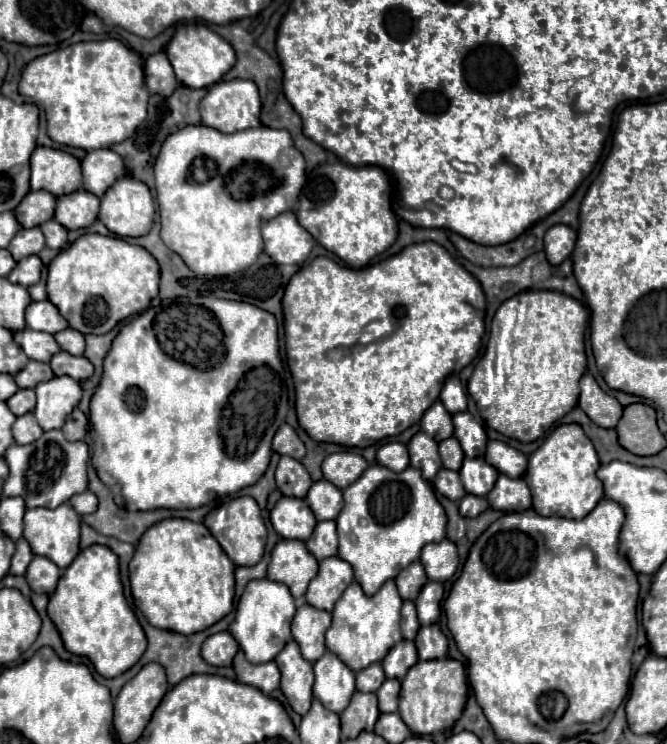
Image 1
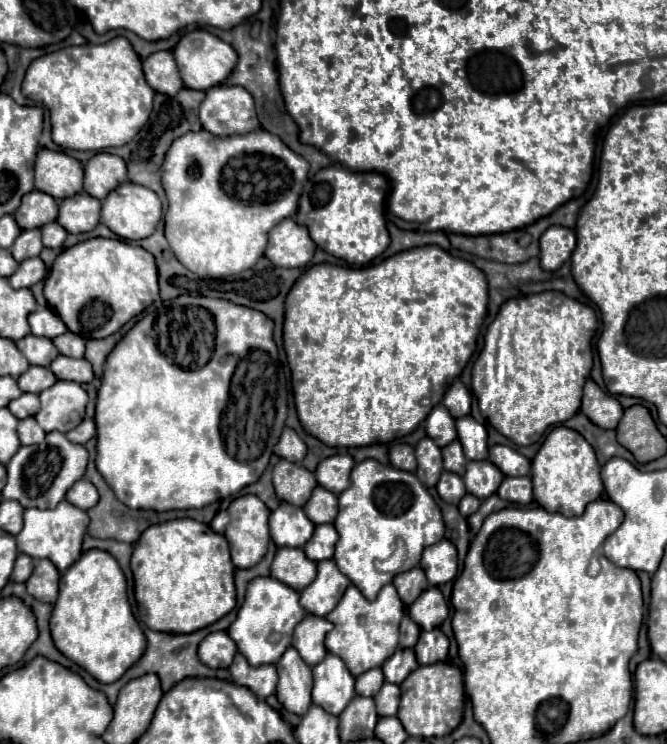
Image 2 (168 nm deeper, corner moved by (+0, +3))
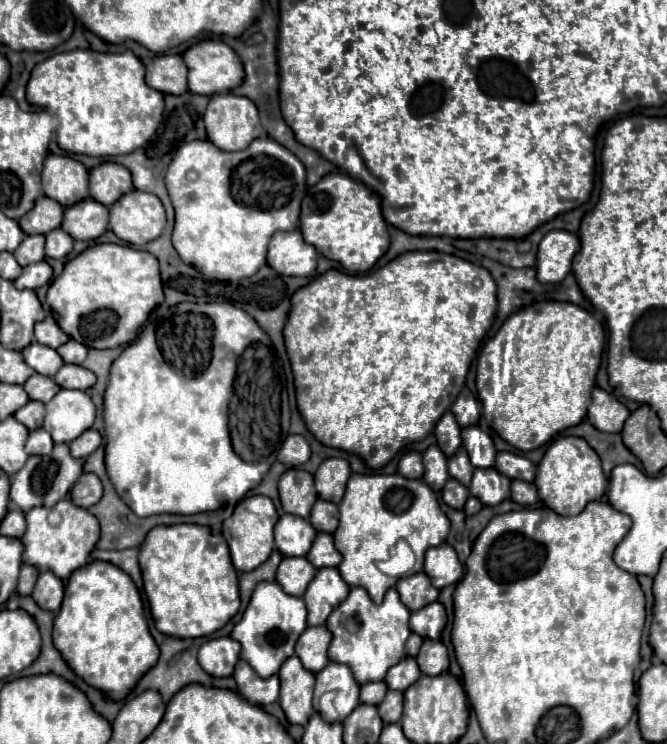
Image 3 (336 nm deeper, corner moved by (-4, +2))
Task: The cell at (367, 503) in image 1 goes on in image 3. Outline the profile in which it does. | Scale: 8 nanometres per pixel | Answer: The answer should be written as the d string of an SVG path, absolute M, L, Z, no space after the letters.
M351 475L343 501L339 503L339 527L333 533L335 549L341 553L339 573L349 587L363 587L375 603L383 601L387 589L391 589L397 579L381 573L375 565L389 557L389 547L399 539L405 539L413 549L417 561L411 573L423 569L425 551L445 543L449 533L449 519L441 511L435 493L421 479L405 479L403 475Z

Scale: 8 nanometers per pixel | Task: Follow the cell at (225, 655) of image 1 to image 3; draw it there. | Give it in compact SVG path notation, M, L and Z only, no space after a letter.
M219 637L203 643L197 659L203 671L207 671L211 677L231 677L239 659L239 651L241 647L237 641L231 637Z

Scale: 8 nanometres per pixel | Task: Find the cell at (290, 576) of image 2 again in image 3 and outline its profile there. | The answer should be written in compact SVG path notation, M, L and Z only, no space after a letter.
M283 557L279 569L277 569L277 583L287 591L289 595L301 597L315 577L315 567L307 563L305 557Z

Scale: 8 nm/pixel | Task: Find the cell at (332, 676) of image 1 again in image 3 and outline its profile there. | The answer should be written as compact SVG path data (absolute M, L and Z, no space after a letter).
M329 663L323 671L319 671L313 703L315 711L326 722L342 723L359 705L359 683L353 679L351 669L341 663Z

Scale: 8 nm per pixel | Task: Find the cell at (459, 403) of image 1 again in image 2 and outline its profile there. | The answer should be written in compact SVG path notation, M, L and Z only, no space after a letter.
M455 380L451 384L451 390L447 390L447 394L443 396L443 404L447 406L447 410L451 412L453 418L461 418L461 416L469 414L471 394L461 380Z

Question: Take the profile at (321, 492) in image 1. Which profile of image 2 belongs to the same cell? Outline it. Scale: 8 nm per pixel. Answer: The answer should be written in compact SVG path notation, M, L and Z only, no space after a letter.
M317 486L311 494L311 498L307 500L307 504L303 506L303 510L305 510L307 518L311 518L311 522L327 524L327 522L335 520L335 514L339 510L339 502L337 502L335 494L331 494L323 486Z

